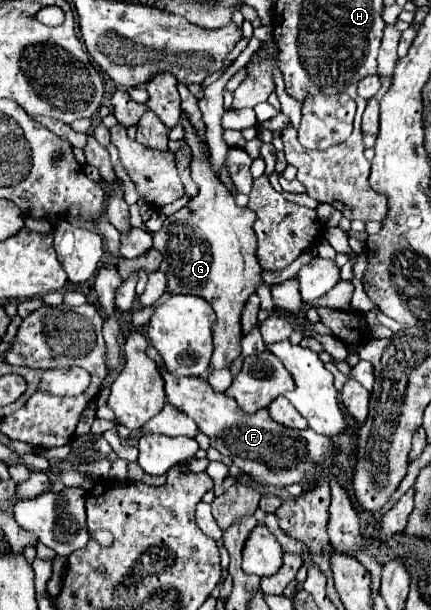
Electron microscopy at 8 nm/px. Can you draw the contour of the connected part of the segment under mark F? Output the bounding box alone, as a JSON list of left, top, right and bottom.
[160,368,332,488]

